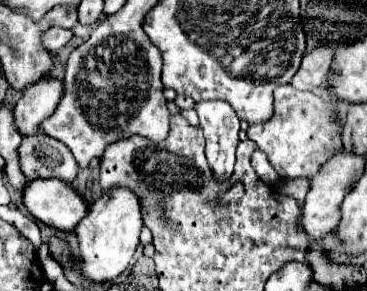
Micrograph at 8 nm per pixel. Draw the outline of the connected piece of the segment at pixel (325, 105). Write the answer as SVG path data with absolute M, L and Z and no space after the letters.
M280 85L274 91L274 115L260 125L248 127L248 139L252 139L260 151L268 155L274 171L284 179L314 177L320 171L324 159L336 155L342 149L340 131L345 123L350 103L326 101L310 91L300 91L292 85Z

